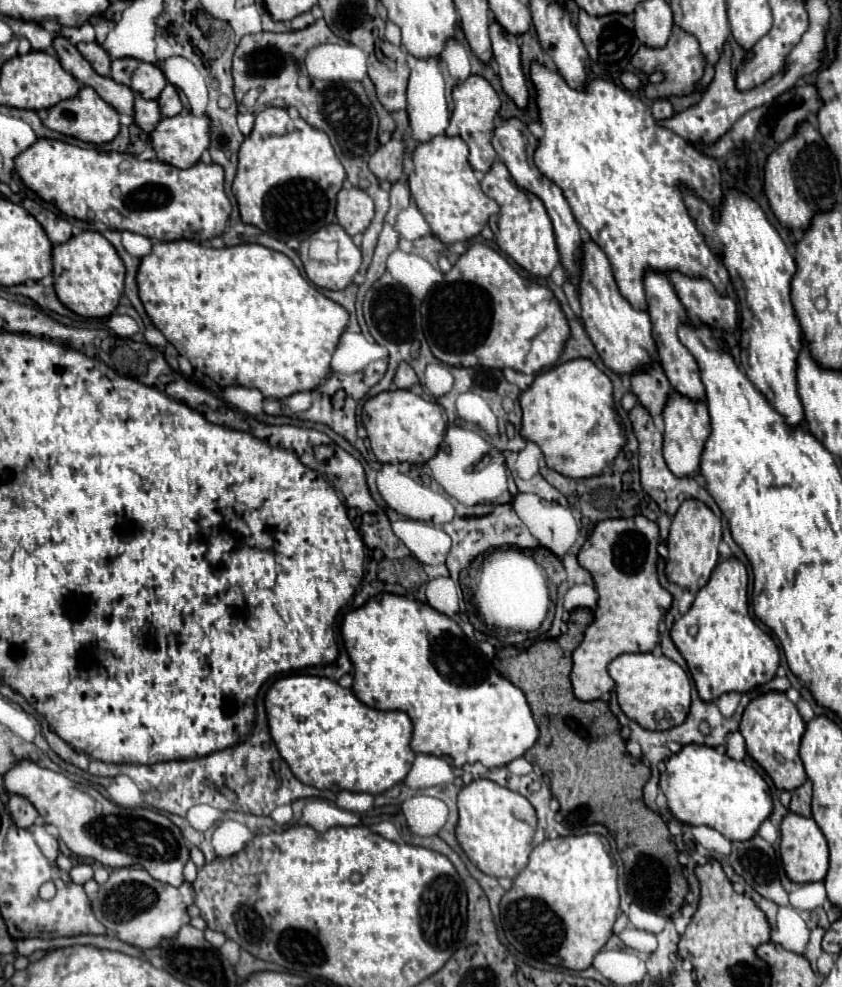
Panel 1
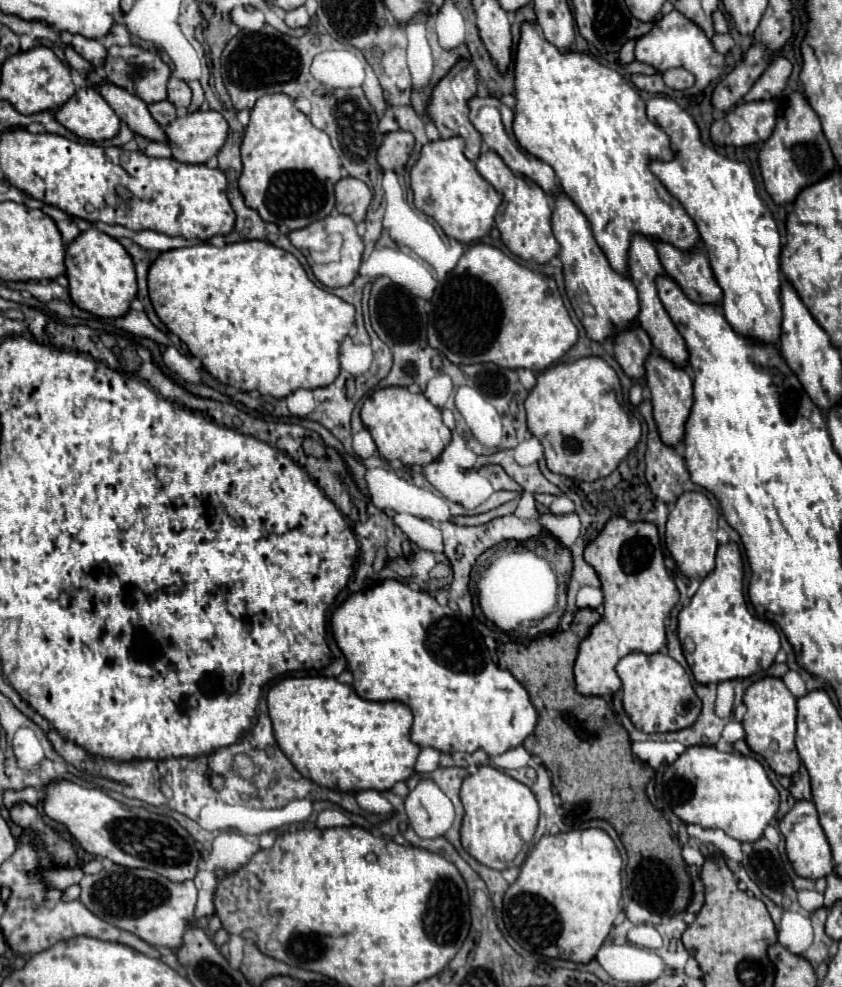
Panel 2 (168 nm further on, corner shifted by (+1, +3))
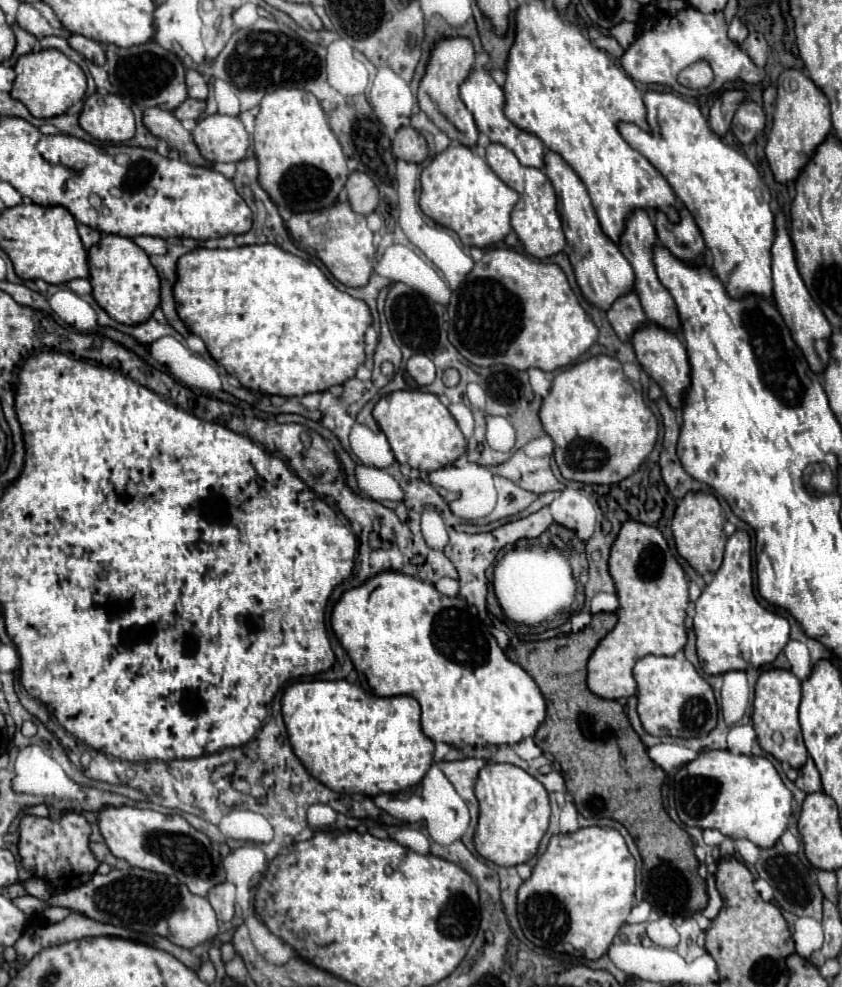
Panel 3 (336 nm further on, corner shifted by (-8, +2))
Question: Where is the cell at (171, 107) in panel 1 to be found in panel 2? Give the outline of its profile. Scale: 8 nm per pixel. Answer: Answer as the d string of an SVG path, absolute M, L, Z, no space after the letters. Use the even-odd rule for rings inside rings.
M170 78L168 82L168 100L176 106L176 108L188 108L190 100L192 100L192 90L184 80L178 78Z

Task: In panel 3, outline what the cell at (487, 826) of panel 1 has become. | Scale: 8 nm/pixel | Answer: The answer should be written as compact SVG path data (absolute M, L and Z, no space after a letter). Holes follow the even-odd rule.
M491 763L479 771L479 779L475 783L475 797L479 801L479 825L475 829L473 841L481 857L503 867L515 867L519 863L527 863L531 857L537 855L539 841L549 825L549 797L545 787L535 777L509 763Z

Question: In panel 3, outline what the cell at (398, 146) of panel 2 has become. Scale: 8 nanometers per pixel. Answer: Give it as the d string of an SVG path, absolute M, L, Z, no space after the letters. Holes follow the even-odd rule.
M401 127L397 137L393 139L393 155L395 159L403 159L409 163L421 163L427 157L425 137L413 127Z

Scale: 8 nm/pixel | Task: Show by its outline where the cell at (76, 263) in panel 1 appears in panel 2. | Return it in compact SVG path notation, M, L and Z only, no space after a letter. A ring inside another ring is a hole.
M90 228L74 240L74 244L66 250L66 276L70 280L70 296L74 304L94 316L100 318L120 318L130 310L130 302L138 294L136 284L136 270L130 254L124 250L124 246L96 230Z

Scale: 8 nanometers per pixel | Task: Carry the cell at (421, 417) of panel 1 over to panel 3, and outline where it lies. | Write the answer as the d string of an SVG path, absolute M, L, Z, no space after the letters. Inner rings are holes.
M393 391L379 399L373 417L393 449L399 463L407 463L419 471L435 471L465 453L465 437L459 431L449 409L427 391Z

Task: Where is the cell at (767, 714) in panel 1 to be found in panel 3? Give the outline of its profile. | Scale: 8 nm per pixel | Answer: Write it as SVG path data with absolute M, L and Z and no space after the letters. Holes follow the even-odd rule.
M785 669L763 671L755 685L753 701L753 727L757 741L763 751L771 753L777 761L789 763L793 769L801 769L807 761L807 749L801 737L799 725L799 701L801 701L801 681Z

